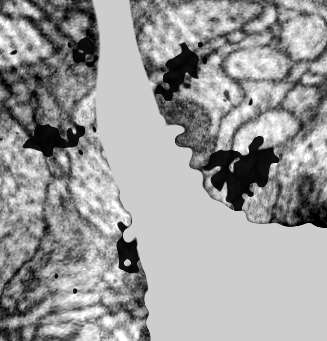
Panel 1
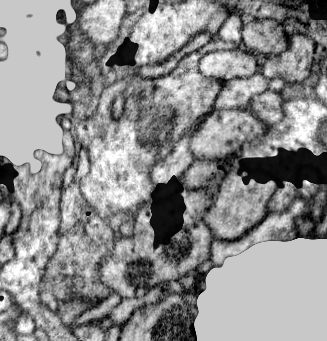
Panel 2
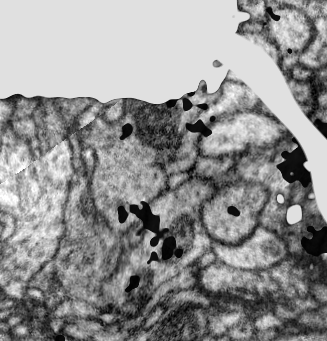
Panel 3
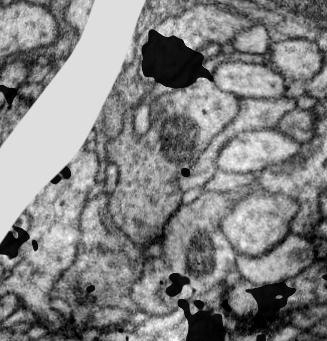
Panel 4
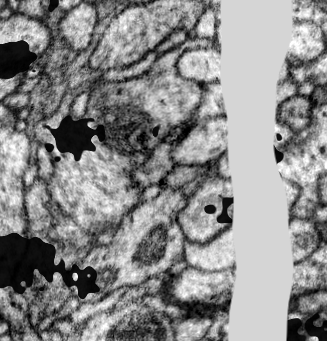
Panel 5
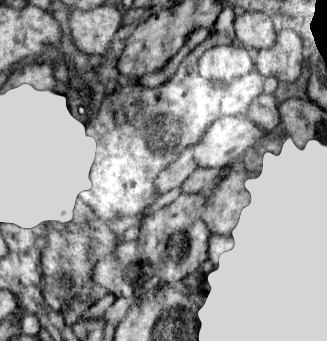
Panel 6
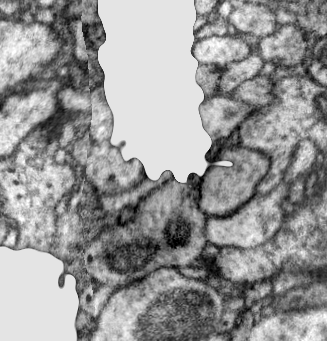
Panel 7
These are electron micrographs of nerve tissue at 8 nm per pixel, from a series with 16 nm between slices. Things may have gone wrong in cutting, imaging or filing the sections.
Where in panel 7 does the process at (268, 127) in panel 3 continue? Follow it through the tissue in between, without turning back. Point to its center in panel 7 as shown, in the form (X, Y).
(211, 119)

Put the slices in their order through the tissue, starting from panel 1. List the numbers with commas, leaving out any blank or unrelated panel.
1, 3, 4, 5, 2, 6, 7

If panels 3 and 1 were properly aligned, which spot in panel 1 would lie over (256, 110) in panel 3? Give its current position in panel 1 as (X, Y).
(277, 107)

